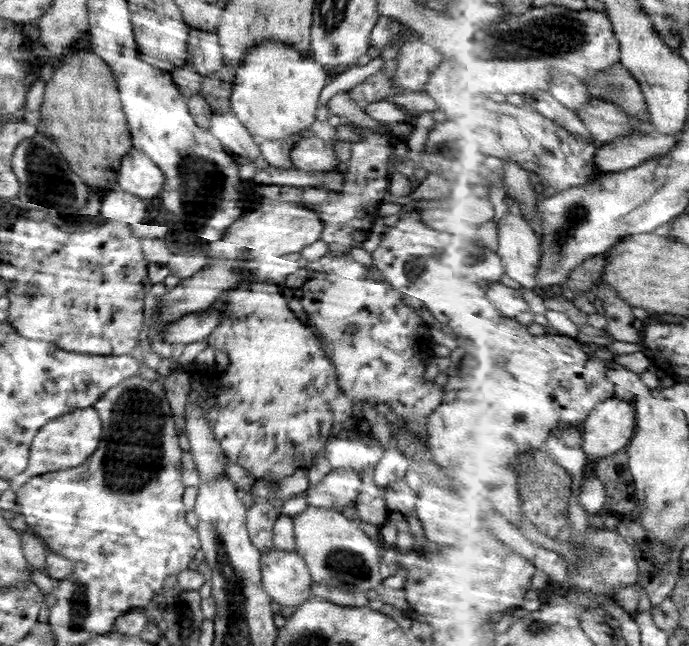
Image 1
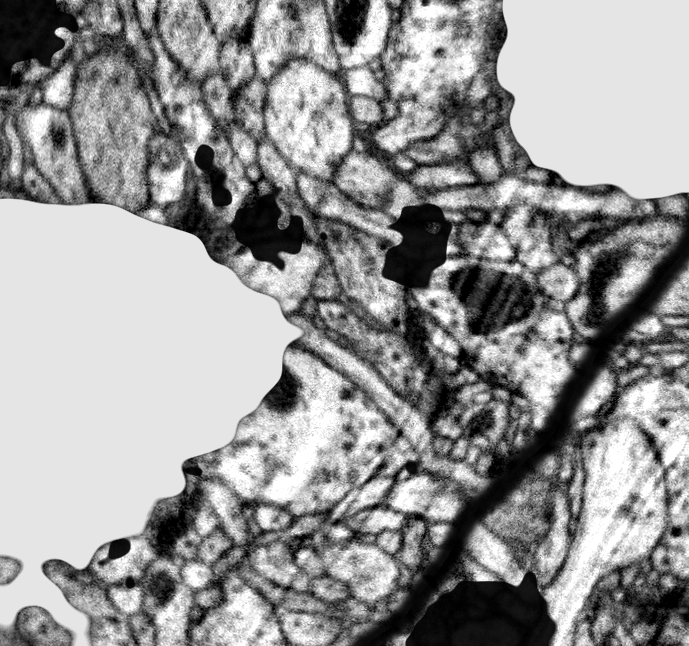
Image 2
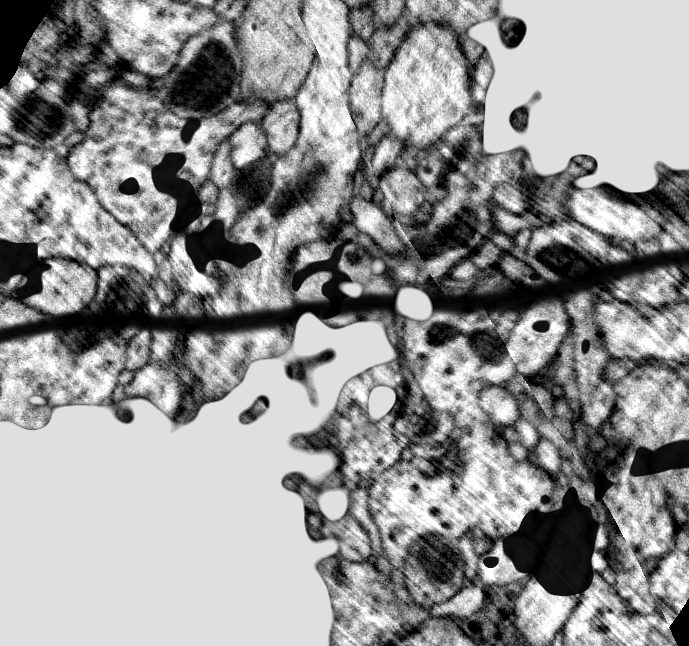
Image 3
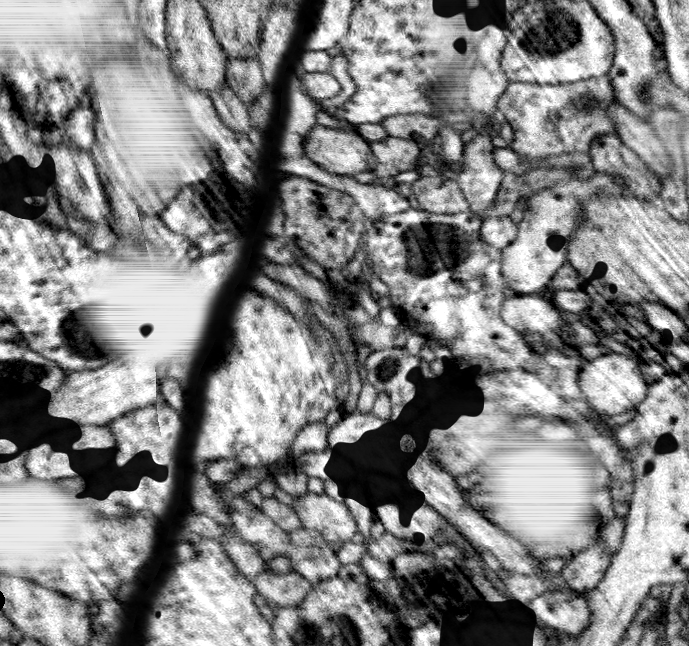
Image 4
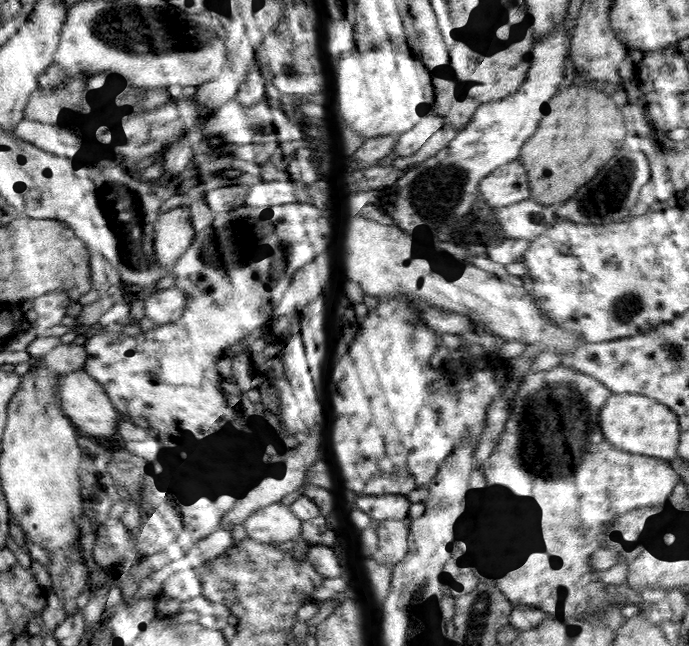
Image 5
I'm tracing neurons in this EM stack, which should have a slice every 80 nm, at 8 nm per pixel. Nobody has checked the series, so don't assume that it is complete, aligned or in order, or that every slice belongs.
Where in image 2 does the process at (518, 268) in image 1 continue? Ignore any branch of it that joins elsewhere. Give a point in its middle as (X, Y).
(557, 284)

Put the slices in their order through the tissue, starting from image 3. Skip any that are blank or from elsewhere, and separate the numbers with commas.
3, 1, 5, 2, 4

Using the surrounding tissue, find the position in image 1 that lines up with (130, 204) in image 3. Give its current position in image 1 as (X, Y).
(90, 331)

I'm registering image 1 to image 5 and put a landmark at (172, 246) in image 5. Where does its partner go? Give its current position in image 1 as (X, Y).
(515, 254)

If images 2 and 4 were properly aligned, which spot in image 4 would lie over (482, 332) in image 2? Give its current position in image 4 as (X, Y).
(417, 278)

